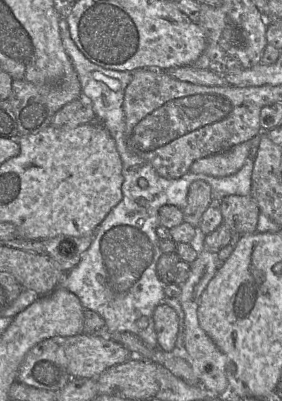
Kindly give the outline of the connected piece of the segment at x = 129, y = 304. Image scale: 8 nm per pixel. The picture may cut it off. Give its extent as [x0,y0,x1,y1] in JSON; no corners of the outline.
[59,17,261,347]

